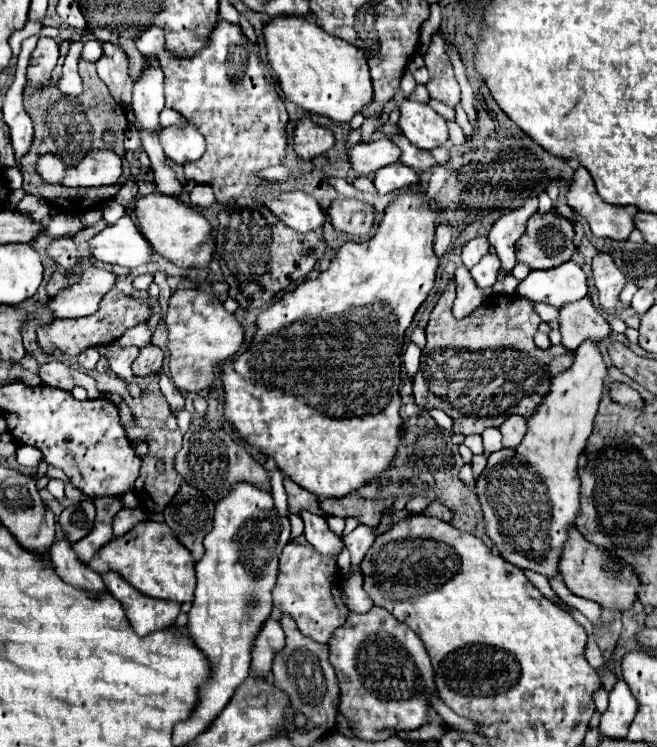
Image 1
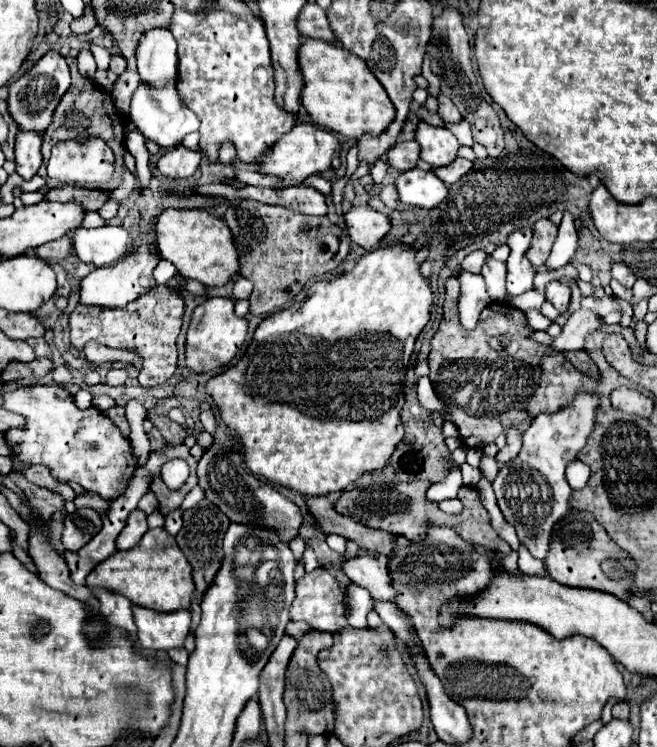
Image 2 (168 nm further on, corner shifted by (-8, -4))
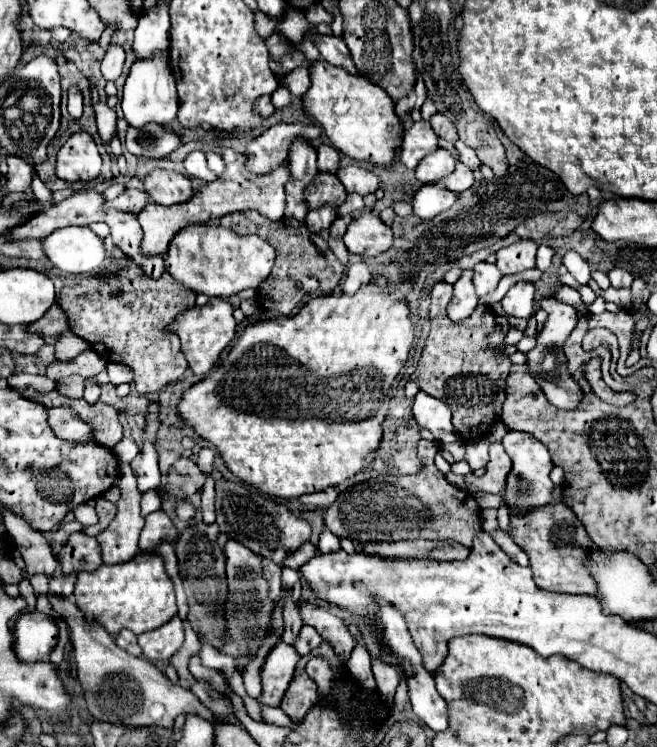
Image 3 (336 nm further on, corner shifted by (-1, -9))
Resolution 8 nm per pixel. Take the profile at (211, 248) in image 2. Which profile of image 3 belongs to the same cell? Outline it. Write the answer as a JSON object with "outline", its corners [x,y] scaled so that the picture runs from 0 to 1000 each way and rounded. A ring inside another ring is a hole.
{"outline":[[[297,300],[279,305],[257,327],[251,343],[254,364],[282,386],[330,399],[349,399],[373,386],[394,386],[409,369],[419,348],[419,335],[394,316],[364,316],[355,308],[327,300]]]}

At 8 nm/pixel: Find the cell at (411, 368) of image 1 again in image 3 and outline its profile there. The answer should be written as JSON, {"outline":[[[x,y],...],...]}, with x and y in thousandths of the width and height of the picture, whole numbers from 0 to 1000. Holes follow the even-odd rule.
{"outline":[[[638,525],[629,535],[629,554],[635,568],[641,573],[650,573],[662,584],[662,592],[668,594],[702,592],[702,584],[686,568],[686,549],[674,535],[665,535],[647,525]]]}

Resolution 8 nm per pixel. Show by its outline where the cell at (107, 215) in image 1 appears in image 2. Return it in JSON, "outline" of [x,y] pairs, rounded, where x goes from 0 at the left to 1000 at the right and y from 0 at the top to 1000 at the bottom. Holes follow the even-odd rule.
{"outline":[[[192,226],[187,232],[187,244],[184,248],[166,258],[166,265],[184,272],[187,268],[196,266],[202,258],[202,253],[210,252],[210,244],[205,236]]]}

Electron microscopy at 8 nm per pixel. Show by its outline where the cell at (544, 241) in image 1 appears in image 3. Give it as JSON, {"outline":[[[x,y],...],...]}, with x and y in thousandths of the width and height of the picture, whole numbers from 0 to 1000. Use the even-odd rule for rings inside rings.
{"outline":[[[793,321],[756,337],[756,359],[766,369],[778,369],[814,356],[817,327],[811,321]]]}

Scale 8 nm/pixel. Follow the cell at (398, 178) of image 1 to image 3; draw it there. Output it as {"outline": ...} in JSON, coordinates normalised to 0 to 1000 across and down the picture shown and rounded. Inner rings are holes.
{"outline":[[[650,246],[641,254],[635,254],[632,262],[629,262],[632,289],[650,292],[650,295],[656,295],[665,286],[677,284],[693,270],[696,270],[696,260],[683,257],[680,252],[668,249],[668,246]]]}

